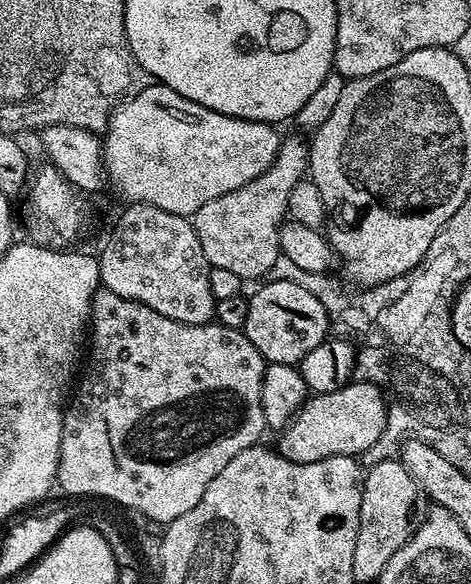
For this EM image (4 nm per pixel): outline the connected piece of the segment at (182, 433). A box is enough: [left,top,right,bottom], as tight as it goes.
[58,290,267,524]

